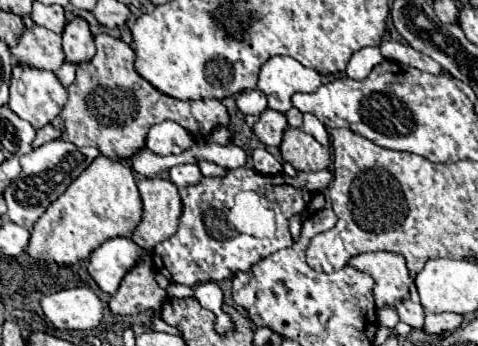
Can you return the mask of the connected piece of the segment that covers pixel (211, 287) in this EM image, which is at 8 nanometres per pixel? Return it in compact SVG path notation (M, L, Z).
M205 282L205 284L199 284L195 288L195 298L199 300L199 304L215 314L221 312L221 306L223 306L223 292L221 288L217 286L217 282Z

